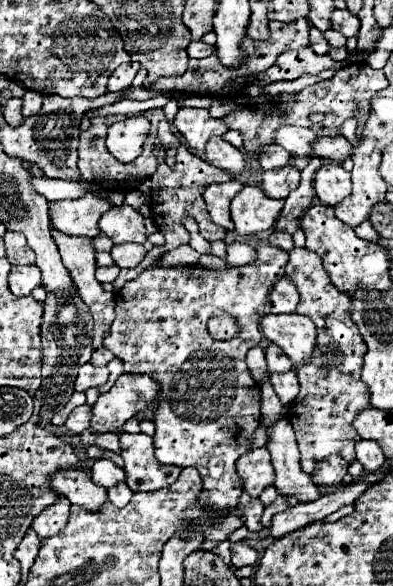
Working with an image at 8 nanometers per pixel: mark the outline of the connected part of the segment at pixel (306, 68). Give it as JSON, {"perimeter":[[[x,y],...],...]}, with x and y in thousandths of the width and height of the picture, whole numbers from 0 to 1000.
{"perimeter":[[[774,80],[753,87],[723,87],[707,97],[707,104],[651,135],[667,138],[667,145],[677,145],[712,135],[758,135],[768,128],[809,128],[830,118],[860,121],[865,114],[870,108],[850,104],[840,94],[809,94],[789,80]]]}

